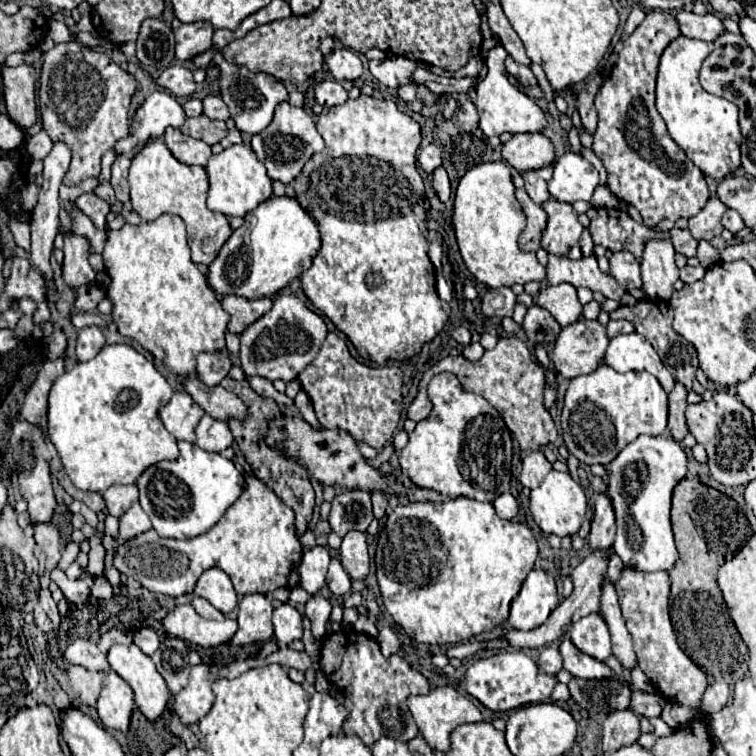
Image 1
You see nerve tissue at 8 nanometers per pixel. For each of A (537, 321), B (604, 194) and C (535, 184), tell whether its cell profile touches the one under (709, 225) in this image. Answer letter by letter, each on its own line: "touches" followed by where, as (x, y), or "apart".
A: apart
B: apart
C: apart

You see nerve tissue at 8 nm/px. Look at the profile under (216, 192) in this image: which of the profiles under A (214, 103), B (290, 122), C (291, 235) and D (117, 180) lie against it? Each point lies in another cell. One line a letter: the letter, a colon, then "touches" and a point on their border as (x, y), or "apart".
A: apart
B: touches (261, 163)
C: touches (257, 204)
D: apart

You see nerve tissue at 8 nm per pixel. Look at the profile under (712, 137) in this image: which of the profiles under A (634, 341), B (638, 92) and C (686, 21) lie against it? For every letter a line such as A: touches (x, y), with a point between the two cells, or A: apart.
A: apart
B: touches (663, 118)
C: touches (697, 38)

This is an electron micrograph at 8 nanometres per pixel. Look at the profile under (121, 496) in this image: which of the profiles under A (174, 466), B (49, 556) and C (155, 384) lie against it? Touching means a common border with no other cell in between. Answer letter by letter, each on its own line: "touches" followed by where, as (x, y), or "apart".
A: touches (138, 491)
B: apart
C: touches (118, 484)

